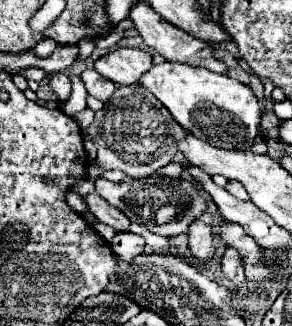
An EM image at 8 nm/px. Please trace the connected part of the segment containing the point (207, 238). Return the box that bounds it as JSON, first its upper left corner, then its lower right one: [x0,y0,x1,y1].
[189,220,215,260]

